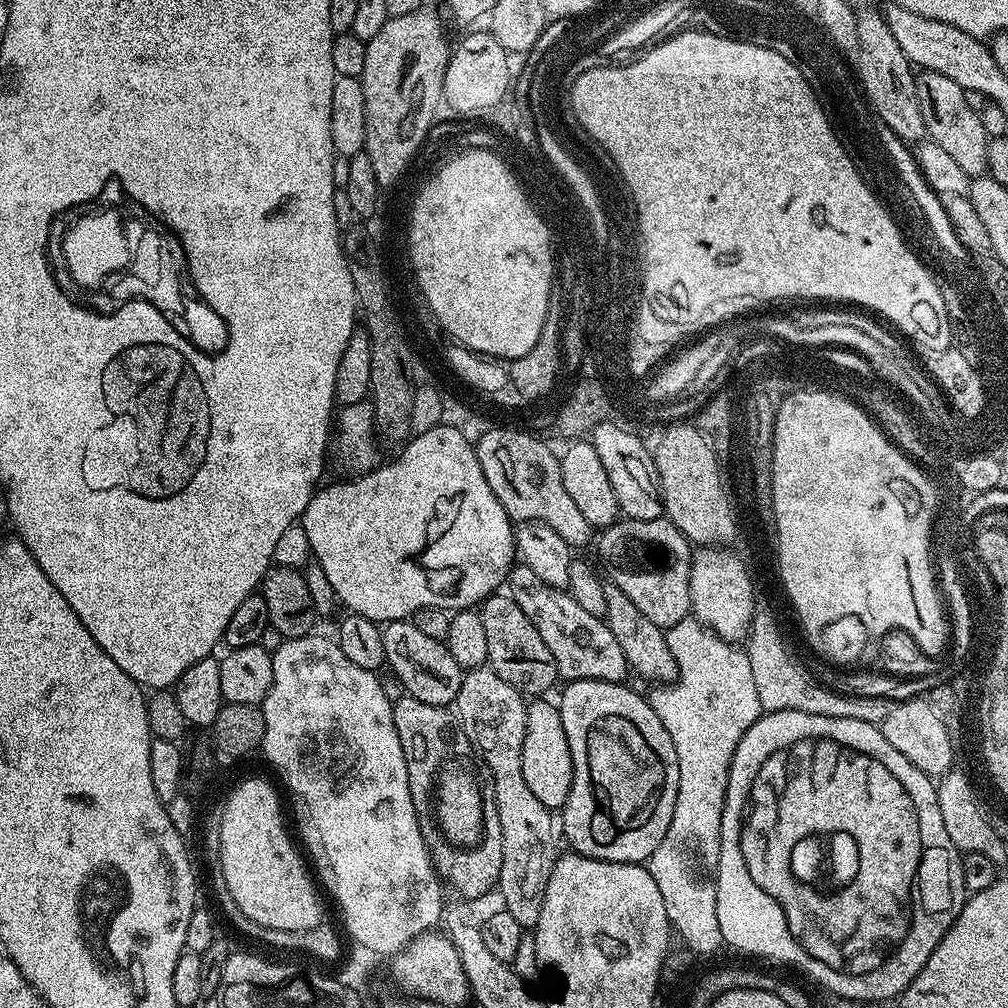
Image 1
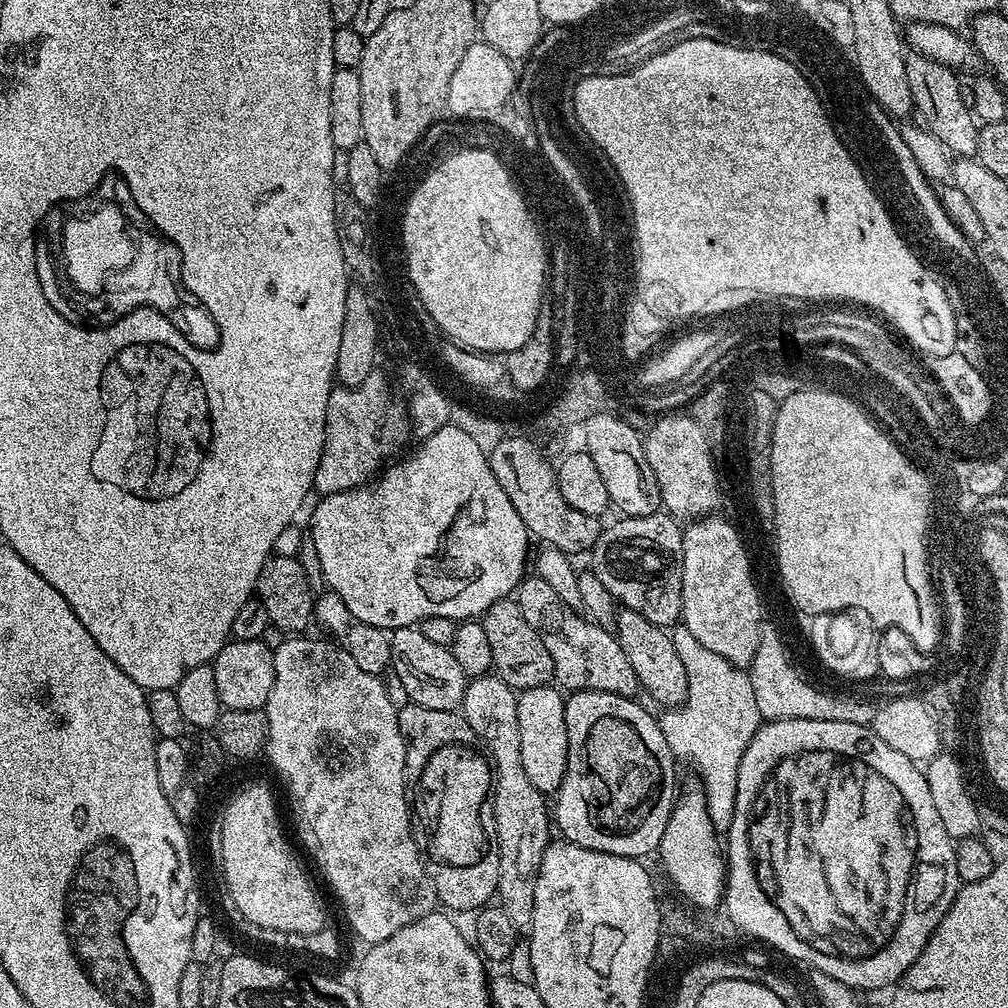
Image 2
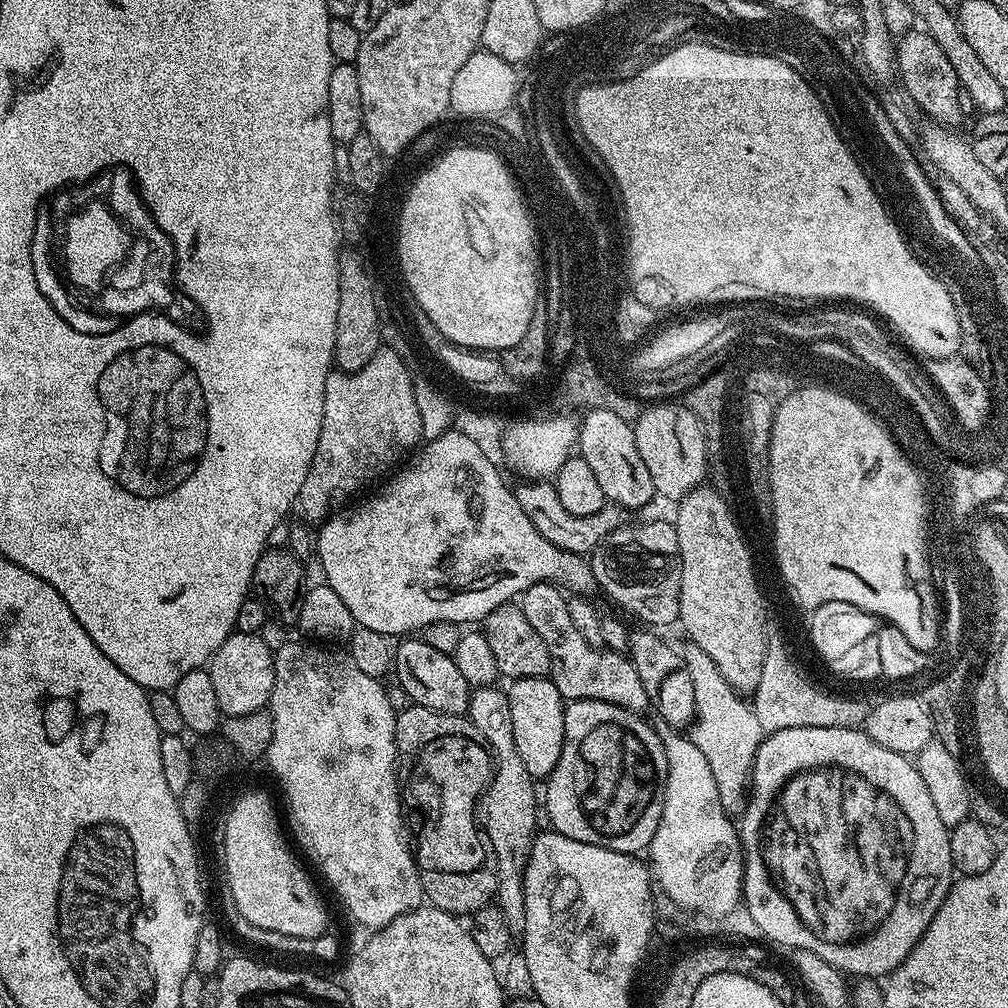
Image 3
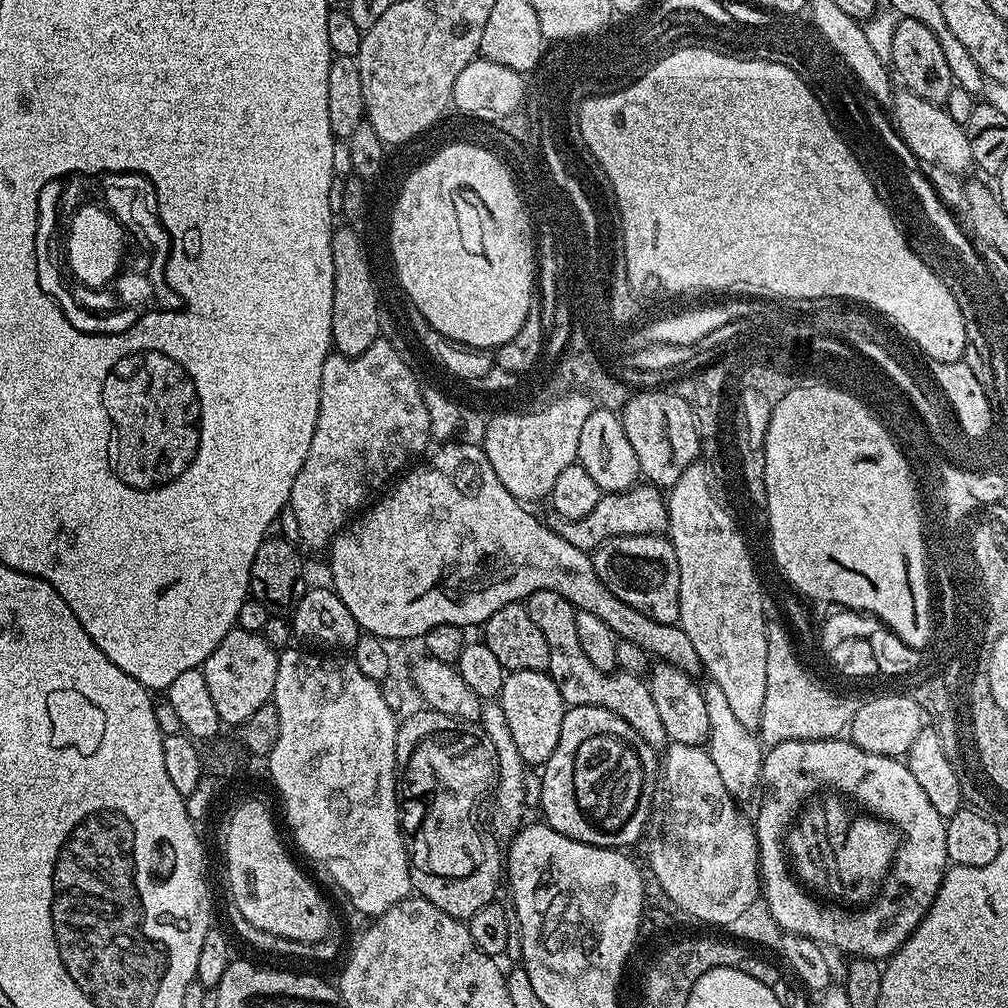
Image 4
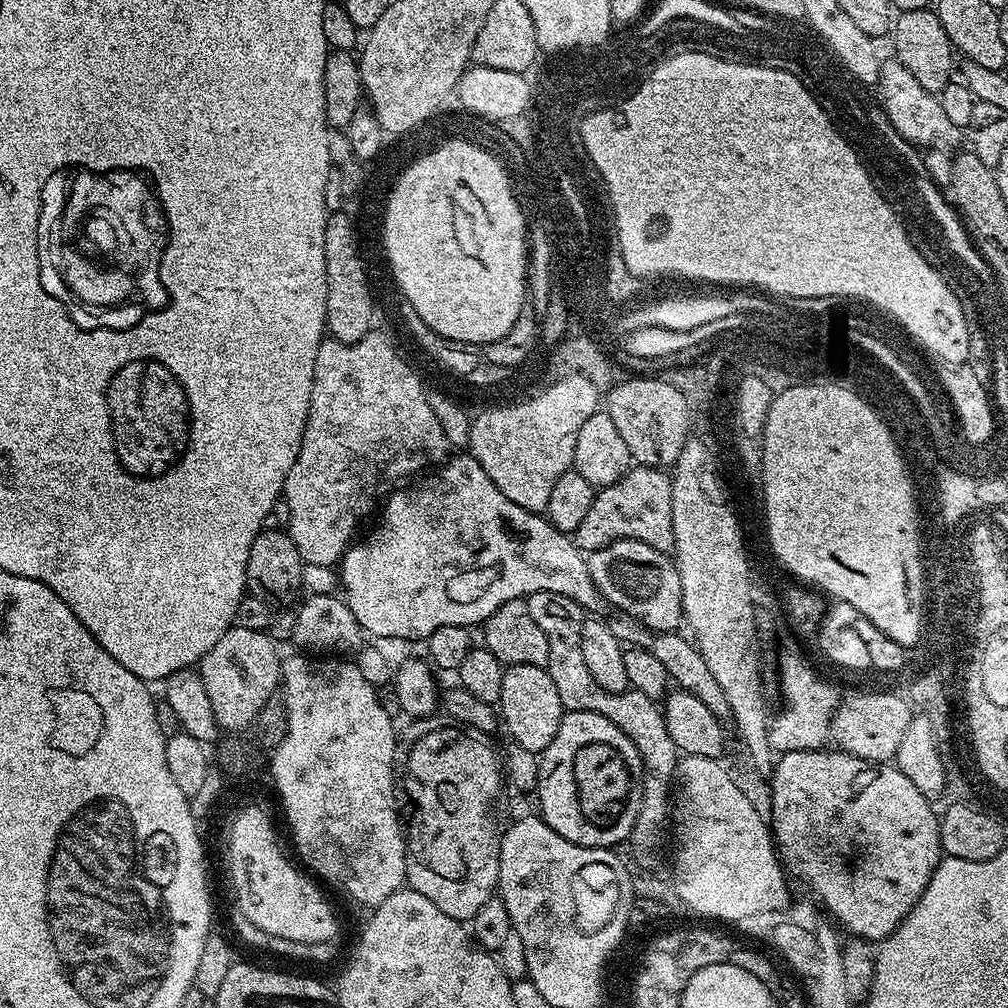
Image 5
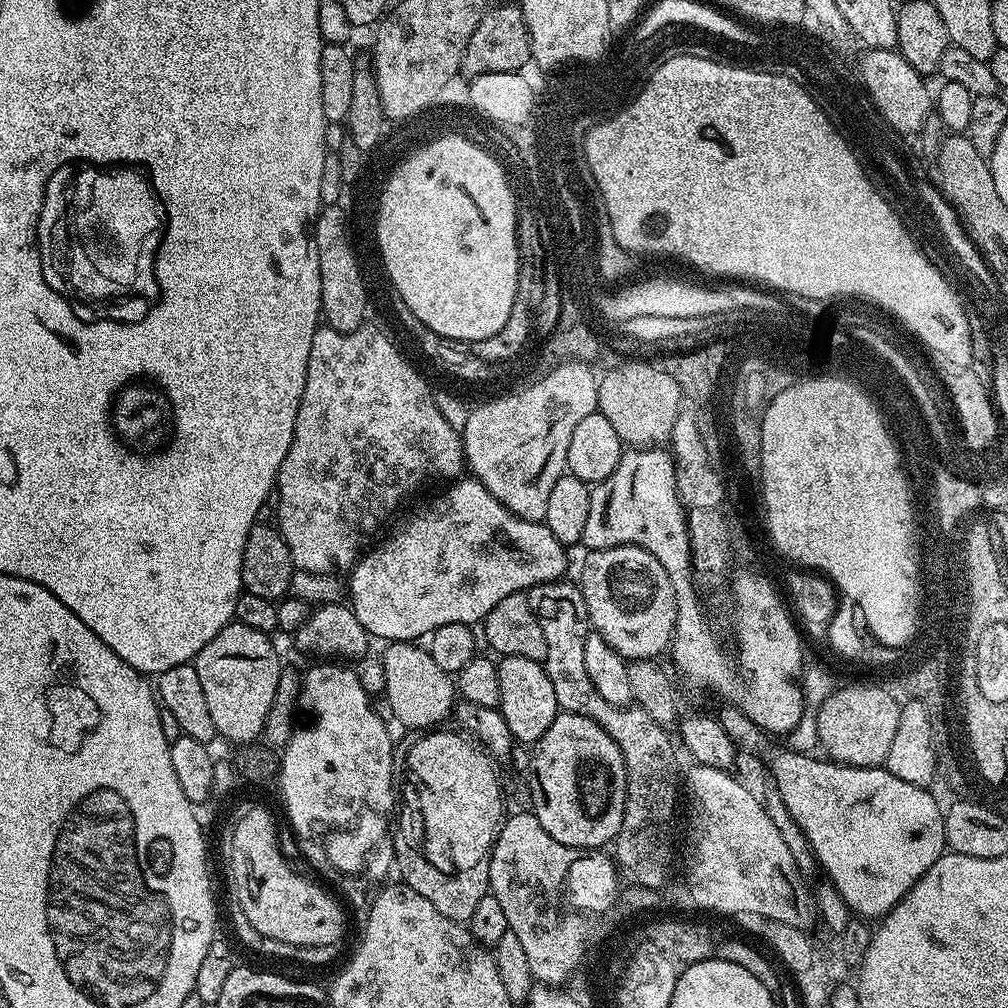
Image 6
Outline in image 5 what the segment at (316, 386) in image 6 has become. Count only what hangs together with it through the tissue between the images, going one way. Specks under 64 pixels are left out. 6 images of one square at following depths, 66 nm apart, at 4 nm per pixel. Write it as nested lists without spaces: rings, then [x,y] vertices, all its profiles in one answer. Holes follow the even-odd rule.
[[[379,337],[372,339],[362,338],[353,344],[343,344],[331,338],[325,338],[320,341],[318,346],[318,358],[314,362],[314,390],[310,398],[310,414],[306,418],[306,430],[302,434],[302,446],[298,450],[298,458],[294,458],[294,466],[286,474],[284,491],[282,497],[290,506],[290,520],[286,531],[294,546],[298,546],[298,554],[304,559],[305,564],[314,566],[326,566],[327,568],[339,565],[344,558],[344,553],[348,551],[353,543],[352,535],[356,532],[356,527],[371,514],[375,513],[381,507],[382,501],[391,496],[405,483],[407,476],[412,476],[415,472],[420,472],[423,468],[439,466],[449,459],[450,445],[447,438],[438,438],[438,440],[424,440],[424,424],[416,424],[416,414],[418,414],[418,392],[420,384],[415,377],[407,373],[398,364],[396,357],[386,352],[386,346],[379,341]]]

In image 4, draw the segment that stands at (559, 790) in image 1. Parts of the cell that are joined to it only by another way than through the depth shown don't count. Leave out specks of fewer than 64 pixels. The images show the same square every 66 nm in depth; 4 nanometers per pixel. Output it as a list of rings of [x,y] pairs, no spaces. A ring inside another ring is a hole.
[[[547,671],[508,672],[502,682],[498,702],[502,706],[502,714],[506,714],[514,746],[518,746],[518,754],[522,754],[525,765],[543,766],[550,754],[554,754],[554,746],[558,746],[558,734],[562,734],[562,718],[566,711],[562,694],[558,694],[558,686],[554,686],[552,677]]]

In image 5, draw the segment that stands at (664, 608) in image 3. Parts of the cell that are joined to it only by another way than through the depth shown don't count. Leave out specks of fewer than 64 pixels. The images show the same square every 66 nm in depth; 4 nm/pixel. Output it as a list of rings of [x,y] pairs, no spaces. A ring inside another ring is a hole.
[[[616,540],[591,553],[587,561],[594,586],[615,611],[625,612],[656,632],[674,632],[681,627],[684,620],[682,582],[675,559],[669,553],[654,550],[654,546],[646,546],[646,542]]]

